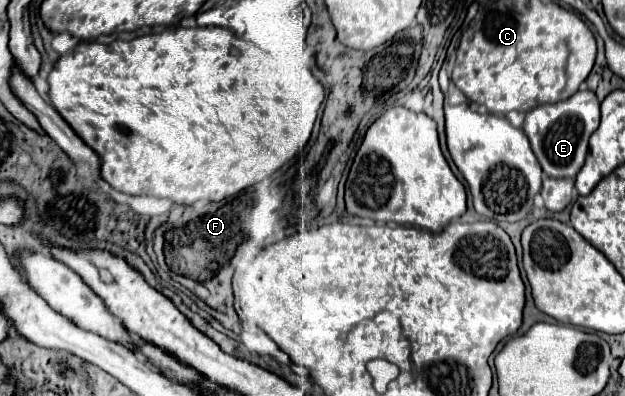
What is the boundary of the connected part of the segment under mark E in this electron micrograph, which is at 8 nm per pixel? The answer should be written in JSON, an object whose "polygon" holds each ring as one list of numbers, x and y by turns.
{"polygon":[[578,90,568,100,544,104,526,114,522,130,526,132,532,150,542,170,552,178,576,178,588,152,588,138,600,124,600,102,592,90]]}

